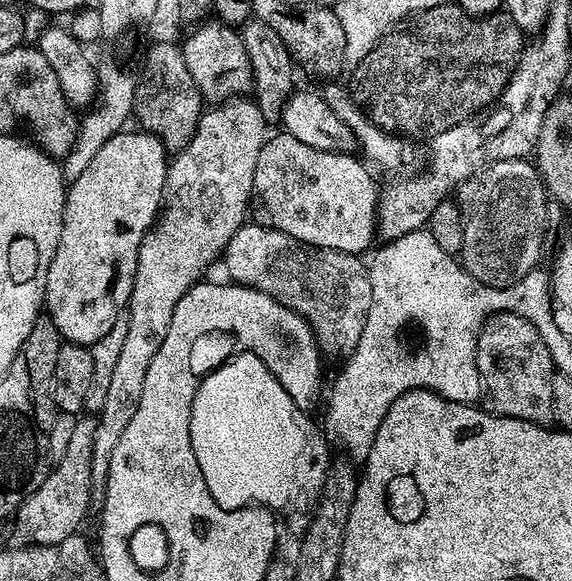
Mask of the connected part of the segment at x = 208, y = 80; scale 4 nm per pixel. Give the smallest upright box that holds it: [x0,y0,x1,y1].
[181,18,253,105]

